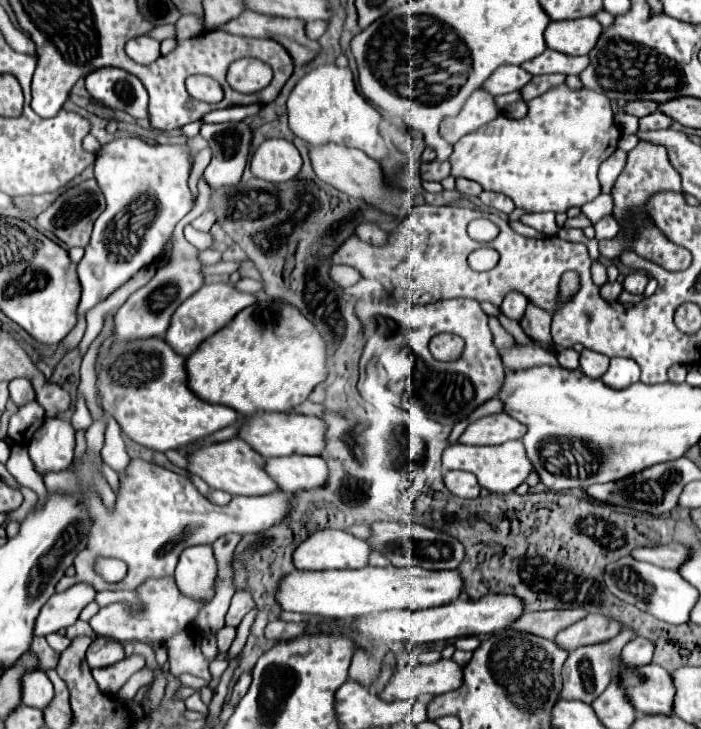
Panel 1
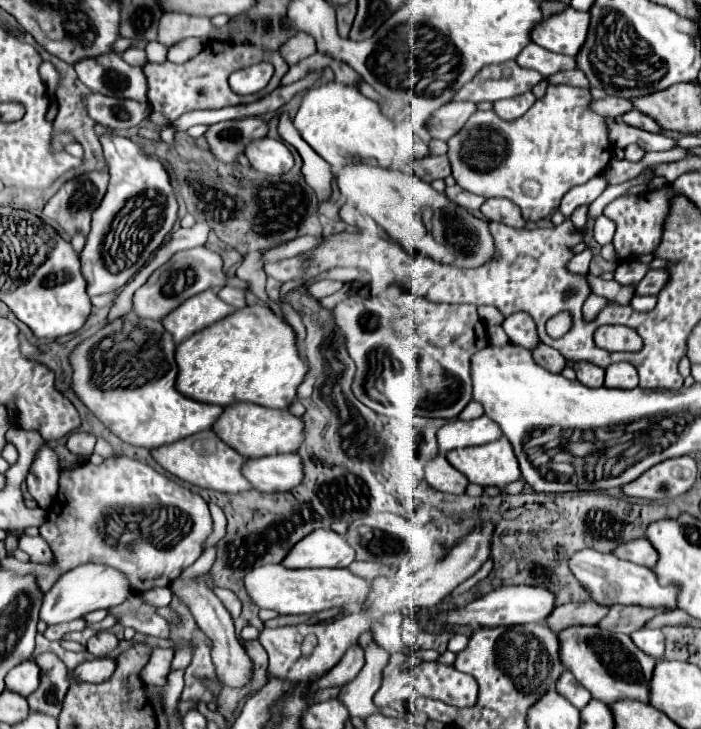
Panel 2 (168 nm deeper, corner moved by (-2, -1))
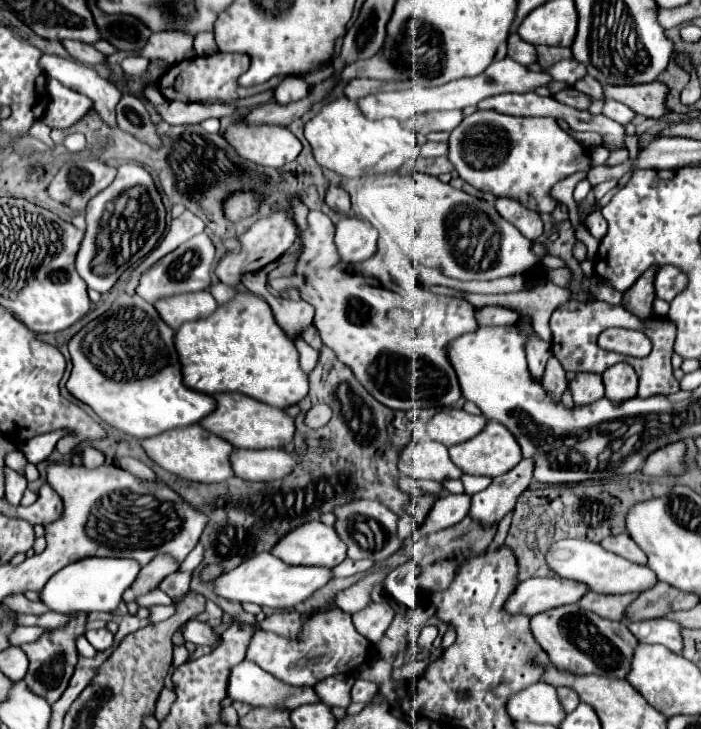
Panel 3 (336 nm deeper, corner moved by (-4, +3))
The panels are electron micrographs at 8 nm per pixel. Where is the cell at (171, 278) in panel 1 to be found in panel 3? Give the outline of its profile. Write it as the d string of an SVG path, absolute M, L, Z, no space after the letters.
M200 233L192 237L190 241L182 243L176 247L172 253L164 255L158 259L154 265L150 265L142 275L140 283L136 287L136 293L146 299L148 303L154 303L160 297L170 297L178 293L188 293L188 291L202 291L210 287L210 277L212 277L212 261L214 261L214 245L206 233Z

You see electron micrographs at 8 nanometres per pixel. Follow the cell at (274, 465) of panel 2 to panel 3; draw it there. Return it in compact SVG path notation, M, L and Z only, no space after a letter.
M234 449L232 471L246 481L282 479L294 469L294 459L282 449Z

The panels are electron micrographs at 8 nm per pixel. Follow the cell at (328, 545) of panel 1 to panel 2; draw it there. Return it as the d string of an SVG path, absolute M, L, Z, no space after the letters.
M316 529L310 537L304 537L282 561L284 567L348 567L356 561L354 549L346 545L346 539L332 529Z

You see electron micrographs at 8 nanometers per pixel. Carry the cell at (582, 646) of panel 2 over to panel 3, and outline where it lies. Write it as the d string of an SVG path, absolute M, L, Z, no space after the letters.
M560 605L556 609L536 613L536 617L530 619L530 629L536 637L536 643L540 643L550 661L560 671L570 671L578 675L594 673L624 679L630 669L634 647L638 643L638 639L624 623L598 617L590 611L580 611L580 605Z

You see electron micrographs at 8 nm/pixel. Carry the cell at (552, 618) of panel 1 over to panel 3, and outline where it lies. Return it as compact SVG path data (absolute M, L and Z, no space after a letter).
M588 591L582 599L580 605L582 609L588 609L604 619L612 621L624 621L626 617L626 607L638 597L638 593L624 593L624 595L604 595L604 593L594 593Z

